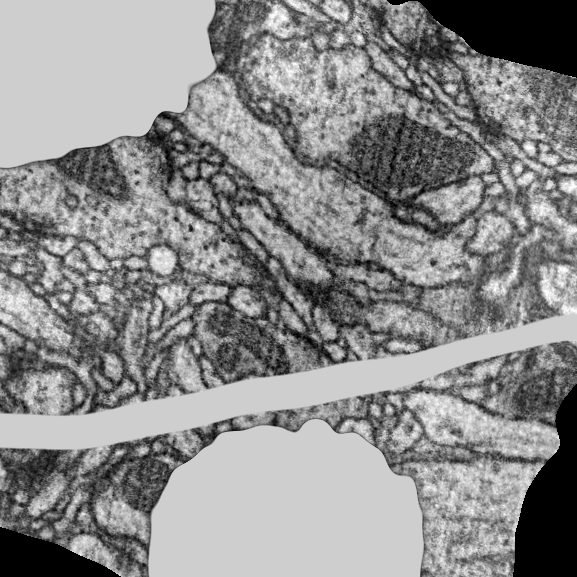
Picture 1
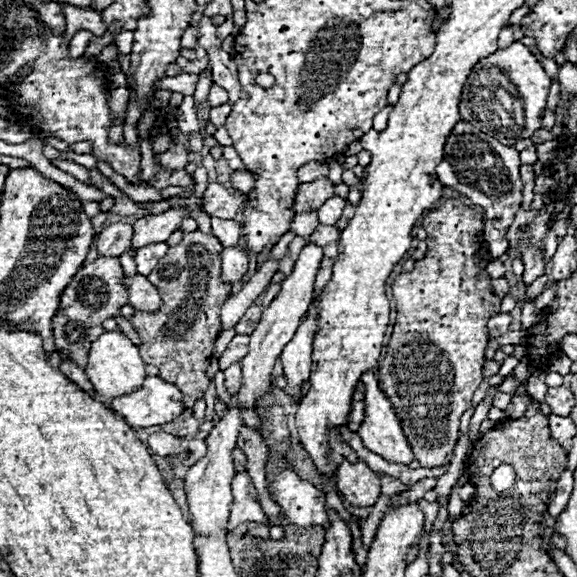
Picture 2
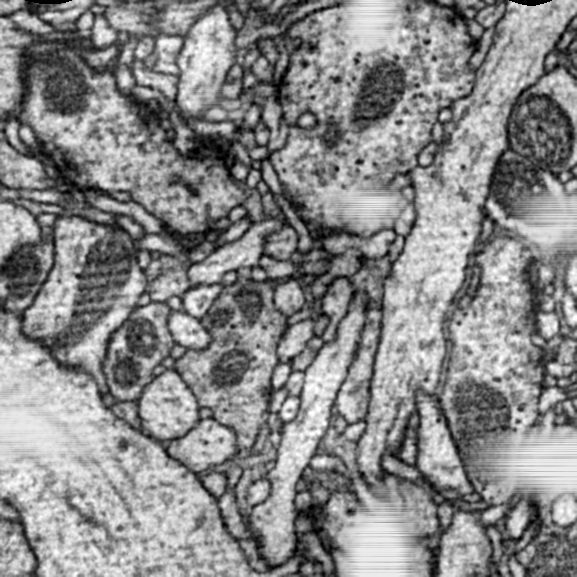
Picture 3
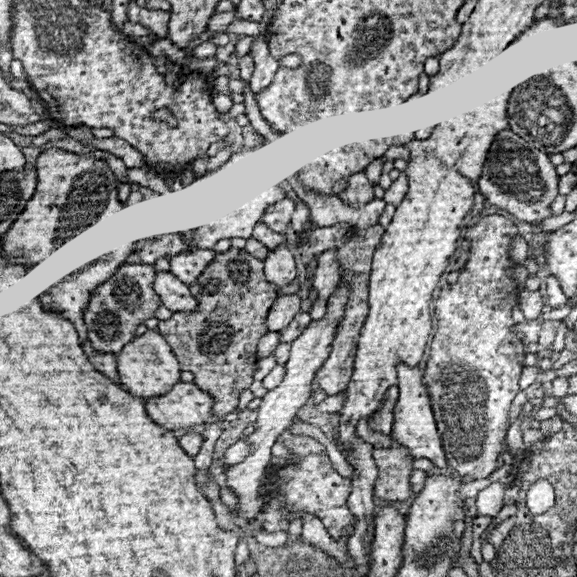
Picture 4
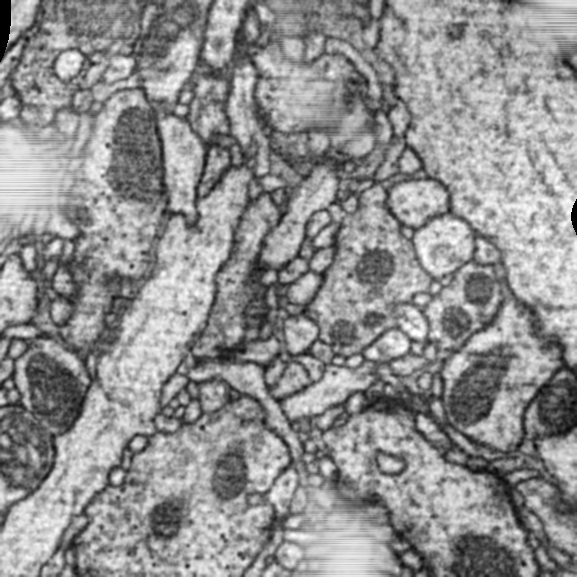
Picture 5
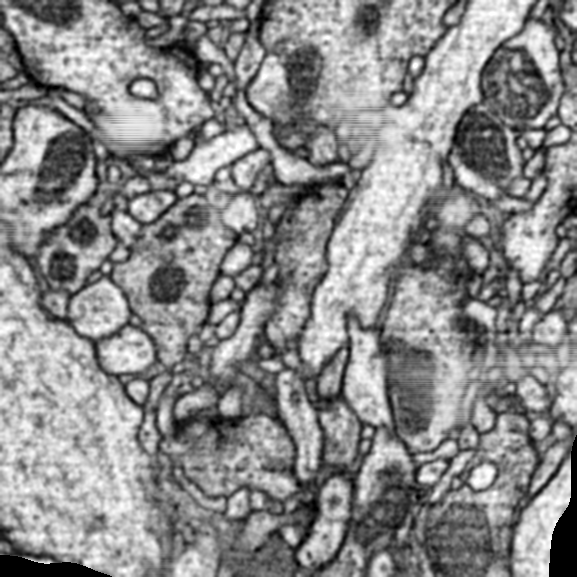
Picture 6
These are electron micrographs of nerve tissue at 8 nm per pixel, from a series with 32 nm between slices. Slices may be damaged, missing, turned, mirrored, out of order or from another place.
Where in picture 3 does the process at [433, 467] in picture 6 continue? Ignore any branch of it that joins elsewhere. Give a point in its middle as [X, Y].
[518, 520]

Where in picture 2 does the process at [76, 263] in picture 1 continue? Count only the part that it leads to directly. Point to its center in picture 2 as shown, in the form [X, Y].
[218, 96]

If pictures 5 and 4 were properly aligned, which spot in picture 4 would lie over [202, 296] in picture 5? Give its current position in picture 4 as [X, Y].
[380, 285]

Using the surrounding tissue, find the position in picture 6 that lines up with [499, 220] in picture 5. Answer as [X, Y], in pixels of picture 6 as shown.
[46, 337]

